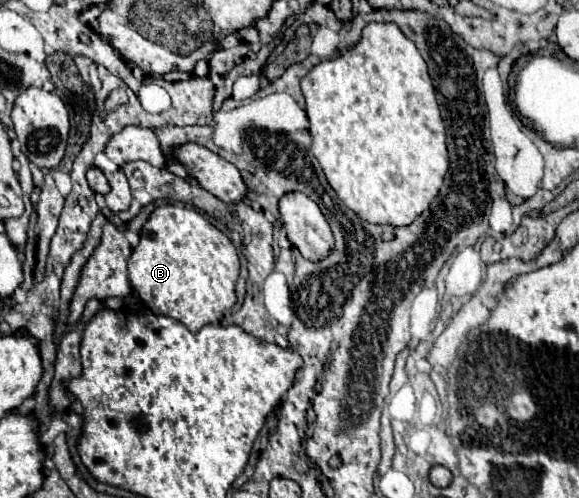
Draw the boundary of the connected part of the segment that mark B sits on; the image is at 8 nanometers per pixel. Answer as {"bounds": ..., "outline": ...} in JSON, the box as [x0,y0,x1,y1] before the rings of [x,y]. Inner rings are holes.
{"bounds":[129,204,239,332],"outline":[[[181,204],[157,206],[141,228],[139,244],[133,248],[129,258],[129,280],[137,296],[157,314],[165,314],[181,320],[191,332],[201,330],[209,322],[219,322],[235,304],[235,280],[239,276],[239,256],[233,242],[217,230],[203,214],[195,208]]]}

